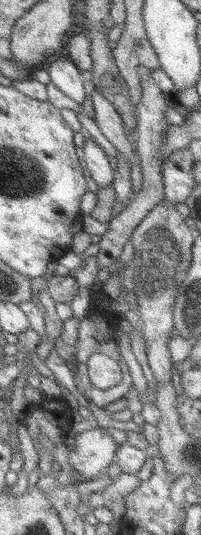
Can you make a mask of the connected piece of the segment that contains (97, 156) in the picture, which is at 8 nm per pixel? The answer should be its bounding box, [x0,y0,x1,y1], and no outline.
[83,139,114,189]

